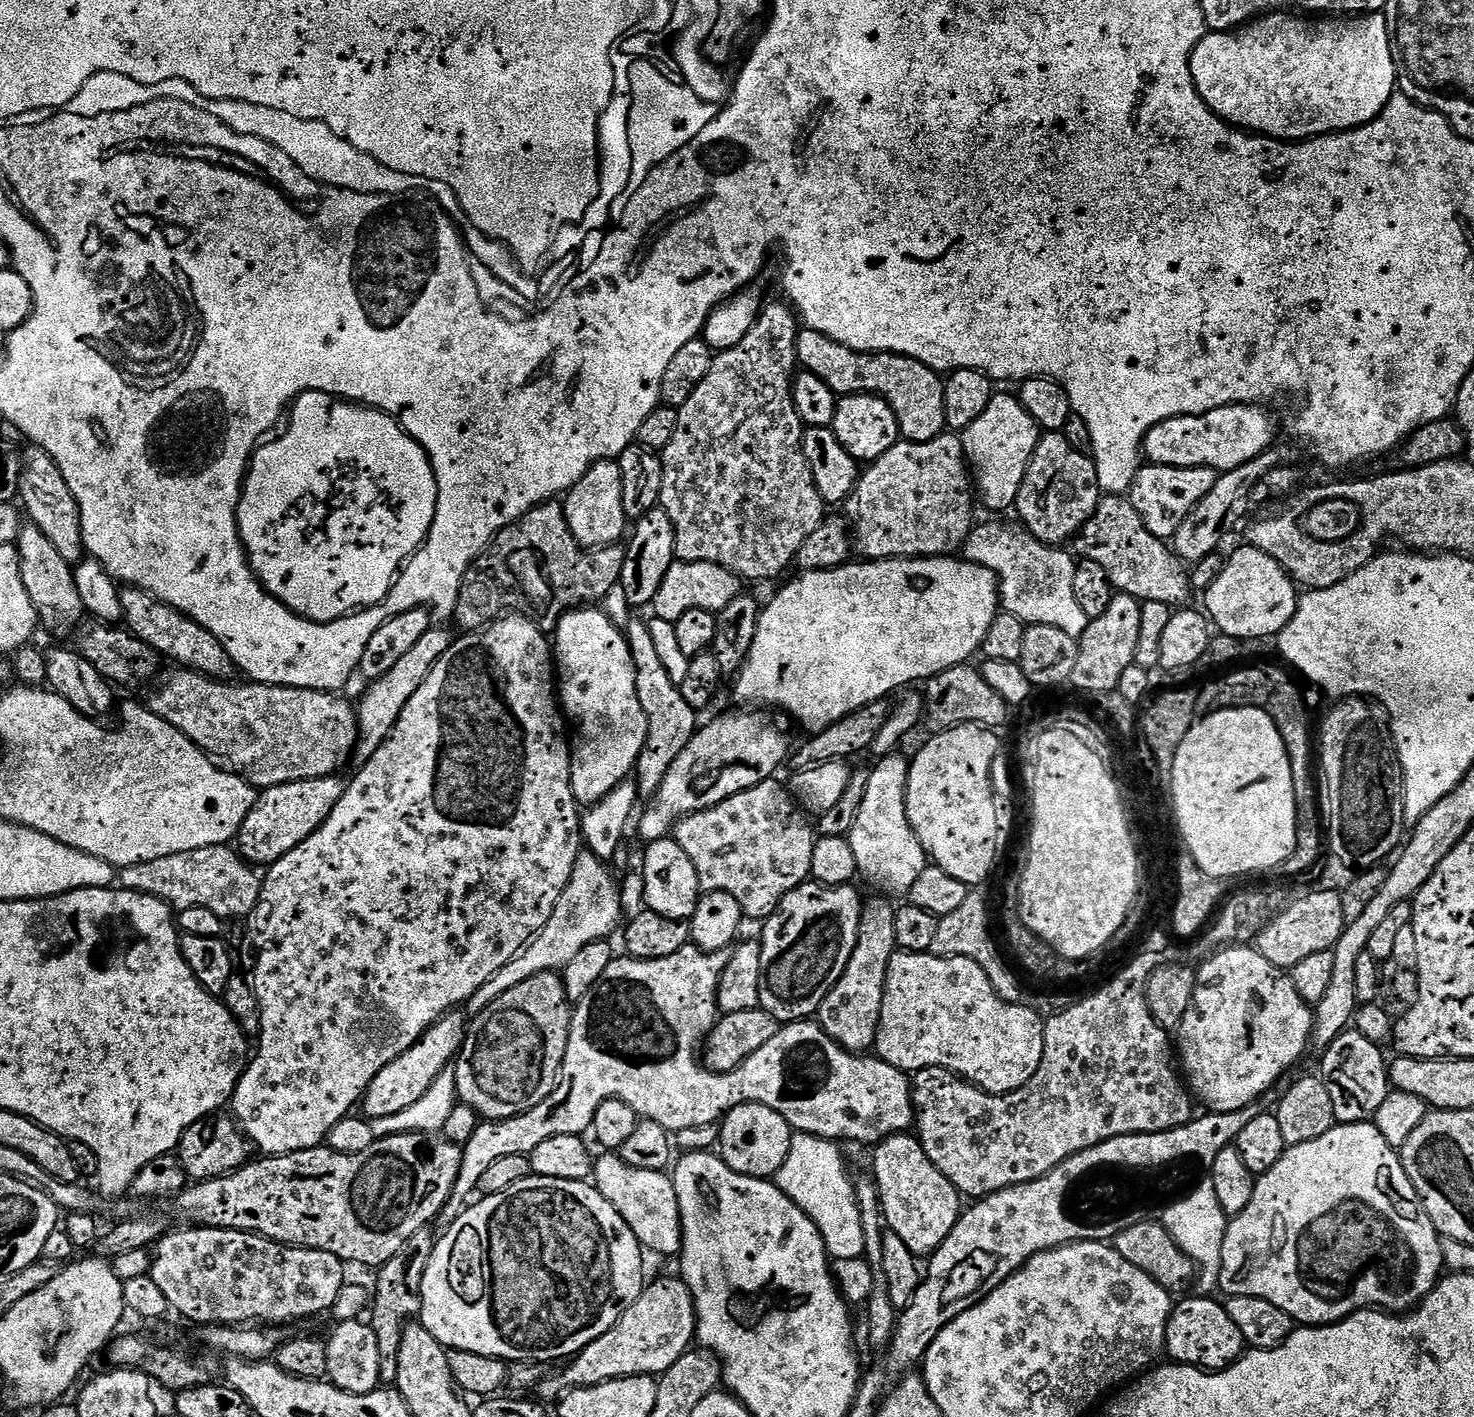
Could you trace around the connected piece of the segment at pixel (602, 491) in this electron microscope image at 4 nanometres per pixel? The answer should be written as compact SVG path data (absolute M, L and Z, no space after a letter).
M601 460L593 468L587 469L584 477L563 497L562 503L566 522L579 544L585 548L602 548L617 543L624 532L624 524L626 525L619 463Z

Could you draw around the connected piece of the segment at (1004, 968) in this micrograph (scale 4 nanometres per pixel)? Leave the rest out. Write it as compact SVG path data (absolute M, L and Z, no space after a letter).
M980 890L969 891L966 902L962 902L962 906L954 910L954 914L939 917L938 930L934 934L930 952L933 956L961 956L978 962L978 966L986 970L990 986L994 986L1000 997L1011 1004L1021 1003L1020 980L1008 969L1007 962L1000 957L1000 952L996 949L996 940L988 929L988 904Z

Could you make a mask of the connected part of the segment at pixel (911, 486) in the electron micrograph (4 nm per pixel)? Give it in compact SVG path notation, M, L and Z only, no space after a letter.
M945 434L921 444L896 444L861 471L855 490L848 495L846 519L855 551L861 552L865 561L955 553L963 549L974 527L972 500L974 504L974 484L959 435Z

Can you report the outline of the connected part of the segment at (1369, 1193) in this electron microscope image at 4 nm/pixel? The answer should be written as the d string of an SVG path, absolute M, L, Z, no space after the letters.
M1375 1123L1337 1124L1322 1138L1314 1138L1314 1142L1302 1142L1285 1147L1282 1158L1274 1162L1269 1172L1259 1177L1254 1190L1254 1198L1250 1198L1250 1206L1242 1210L1242 1214L1231 1217L1228 1221L1226 1238L1222 1242L1222 1266L1220 1267L1219 1291L1225 1297L1253 1296L1266 1298L1266 1302L1274 1302L1278 1310L1286 1310L1290 1318L1300 1326L1327 1326L1352 1316L1355 1312L1365 1310L1383 1310L1389 1314L1404 1314L1417 1307L1425 1300L1442 1279L1445 1271L1444 1255L1442 1254L1441 1235L1437 1232L1434 1222L1424 1209L1420 1195L1414 1190L1410 1178L1400 1161L1400 1153L1388 1145L1386 1138L1378 1131Z

